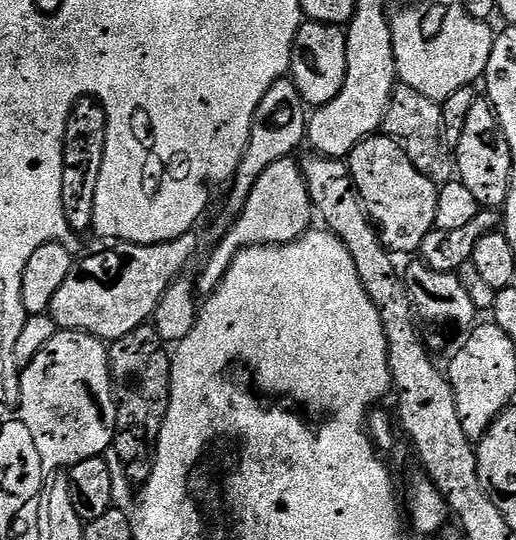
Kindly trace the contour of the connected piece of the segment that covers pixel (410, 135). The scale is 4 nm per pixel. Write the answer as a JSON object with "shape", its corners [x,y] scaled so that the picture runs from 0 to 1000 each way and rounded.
{"shape":[[[785,157],[766,159],[738,241],[785,276],[798,306],[806,306],[822,328],[845,343],[882,337],[884,294],[864,263],[857,193],[851,185],[822,180],[822,172]]]}

